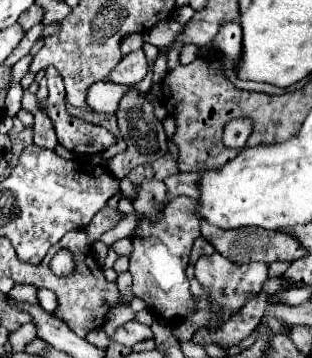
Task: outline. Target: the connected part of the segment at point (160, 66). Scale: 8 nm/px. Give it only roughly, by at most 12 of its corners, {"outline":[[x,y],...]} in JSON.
{"outline":[[167,47],[161,49],[161,57],[155,61],[153,79],[163,81],[167,73]]}

